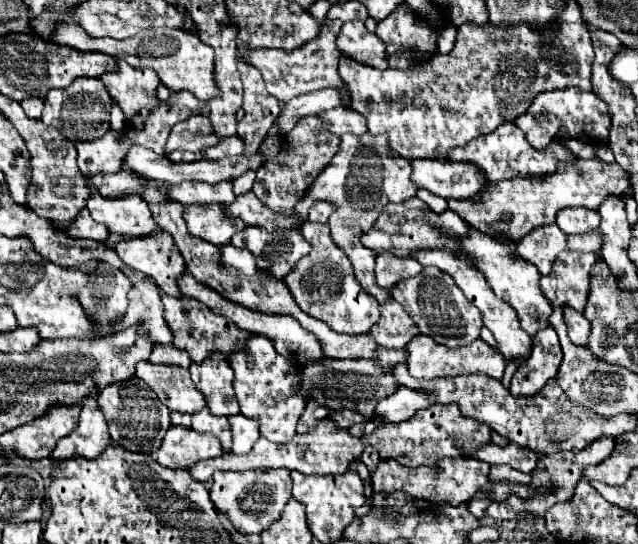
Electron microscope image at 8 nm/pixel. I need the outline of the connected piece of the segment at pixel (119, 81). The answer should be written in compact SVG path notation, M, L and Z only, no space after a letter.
M117 59L117 69L113 73L101 75L99 79L109 89L109 95L121 105L125 119L133 127L141 129L143 121L155 109L153 103L157 97L153 91L159 85L157 73L153 73L153 69L135 69Z

